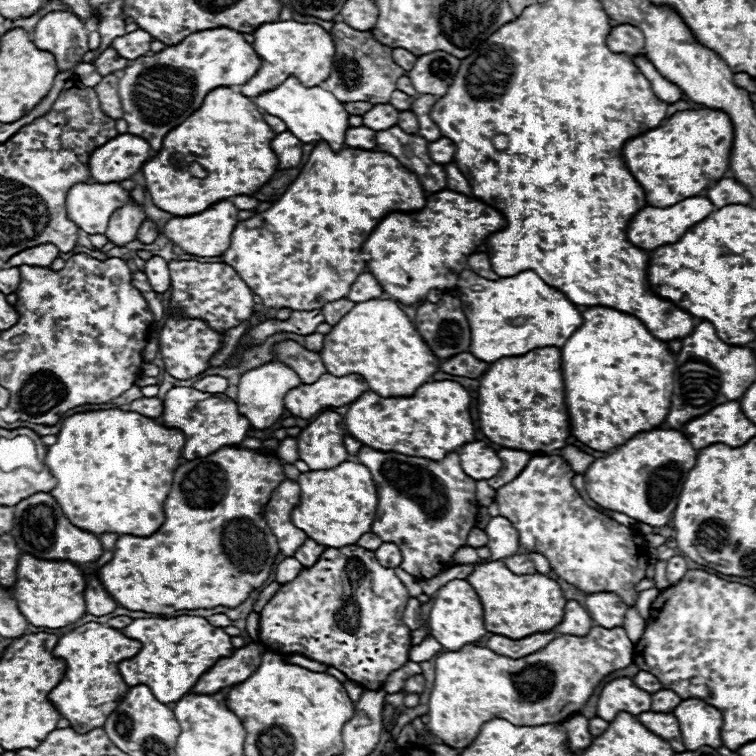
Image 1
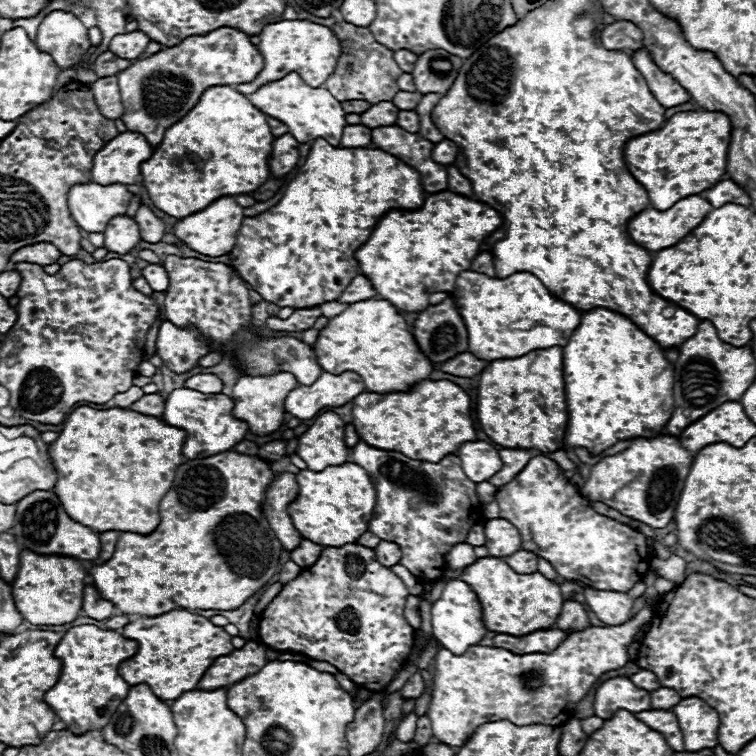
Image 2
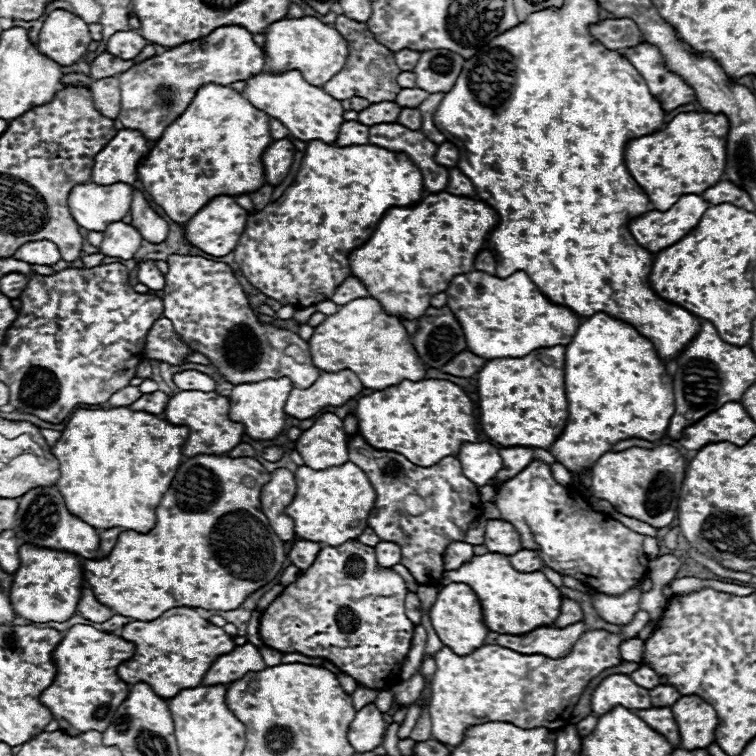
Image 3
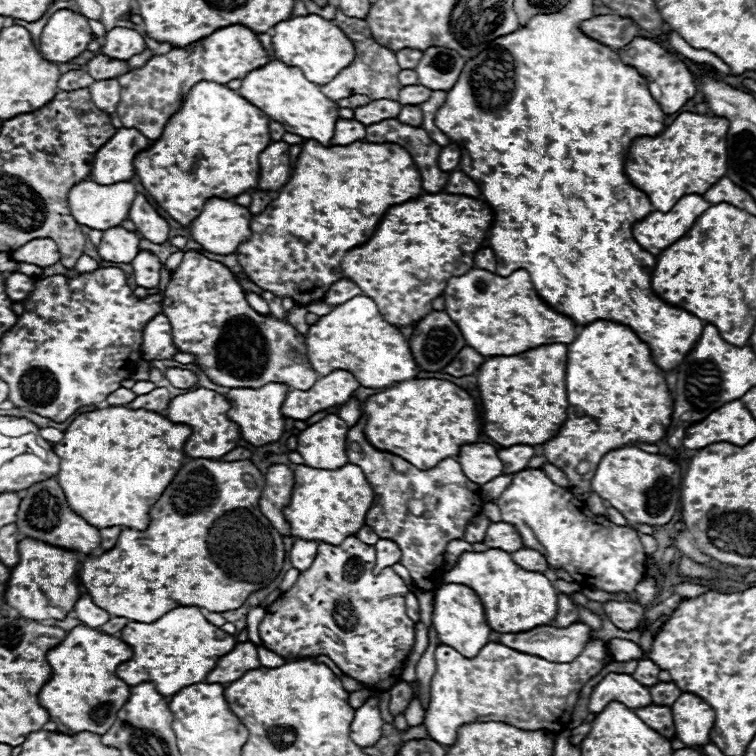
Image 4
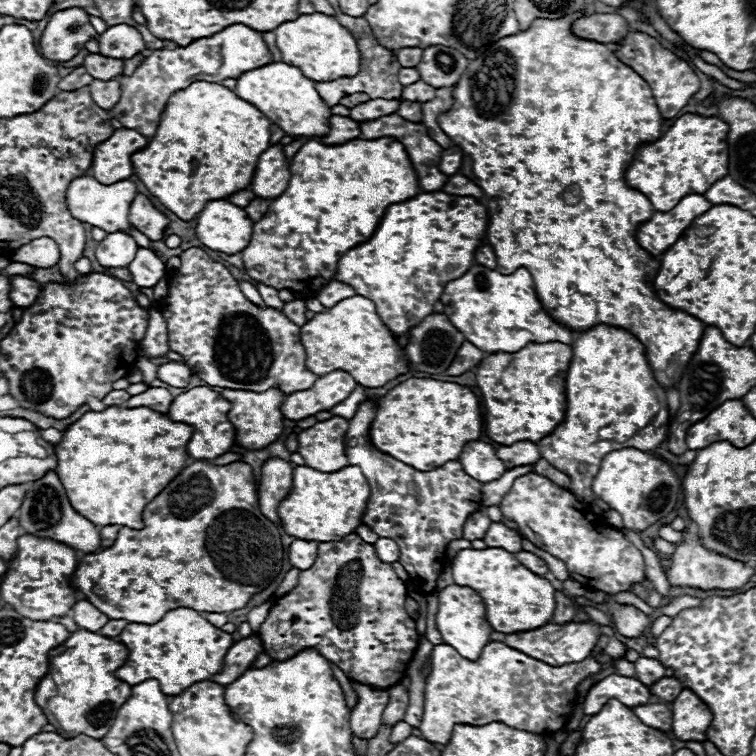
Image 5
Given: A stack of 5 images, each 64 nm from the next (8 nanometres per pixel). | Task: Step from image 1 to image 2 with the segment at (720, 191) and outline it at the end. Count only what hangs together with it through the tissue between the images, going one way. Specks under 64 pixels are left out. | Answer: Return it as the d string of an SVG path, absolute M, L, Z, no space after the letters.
M720 180L720 182L716 182L716 184L710 186L708 190L704 190L702 196L704 196L714 208L716 208L716 204L728 204L728 202L740 204L740 206L746 206L746 208L752 206L752 204L750 204L750 196L748 196L738 184L734 184L732 180Z

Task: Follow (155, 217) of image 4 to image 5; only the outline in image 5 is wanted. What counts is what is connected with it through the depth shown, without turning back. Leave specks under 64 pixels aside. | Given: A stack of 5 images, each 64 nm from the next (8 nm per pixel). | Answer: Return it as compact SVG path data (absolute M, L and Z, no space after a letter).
M138 194L130 204L130 224L140 230L144 236L148 236L152 242L164 238L164 230L170 224L170 218L162 214L158 208L152 206L150 198L144 194Z

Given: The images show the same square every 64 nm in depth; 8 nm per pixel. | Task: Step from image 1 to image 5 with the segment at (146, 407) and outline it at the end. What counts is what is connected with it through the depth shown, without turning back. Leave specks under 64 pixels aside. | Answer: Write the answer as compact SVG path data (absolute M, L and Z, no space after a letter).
M148 388L136 396L132 396L128 402L124 402L126 408L136 408L136 406L148 406L156 412L168 412L174 396L166 388Z

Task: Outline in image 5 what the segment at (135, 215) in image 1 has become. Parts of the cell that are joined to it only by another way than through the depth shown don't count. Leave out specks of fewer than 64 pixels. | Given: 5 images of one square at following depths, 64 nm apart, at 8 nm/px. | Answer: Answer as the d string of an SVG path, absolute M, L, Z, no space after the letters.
M112 232L96 246L96 260L104 268L126 268L134 260L136 250L138 246L132 236Z

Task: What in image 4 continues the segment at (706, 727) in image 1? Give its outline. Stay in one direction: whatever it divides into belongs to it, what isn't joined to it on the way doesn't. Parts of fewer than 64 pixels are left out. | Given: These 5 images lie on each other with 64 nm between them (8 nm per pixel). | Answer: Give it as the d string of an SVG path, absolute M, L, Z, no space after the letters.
M682 692L676 704L672 704L672 714L676 738L682 740L688 748L710 742L710 728L716 716L704 700L692 696L690 692Z

